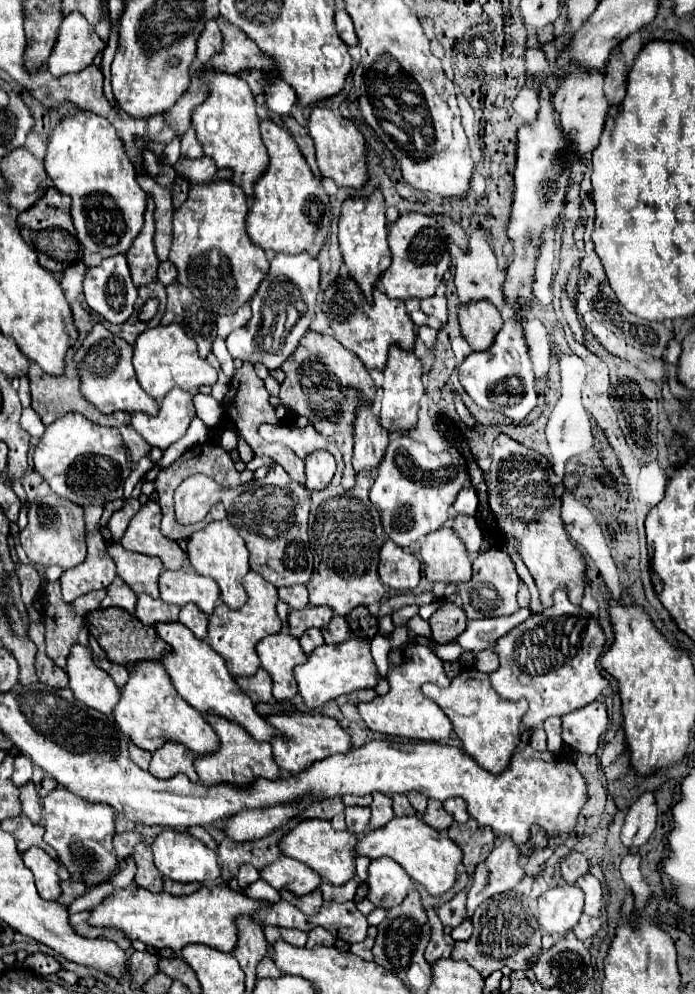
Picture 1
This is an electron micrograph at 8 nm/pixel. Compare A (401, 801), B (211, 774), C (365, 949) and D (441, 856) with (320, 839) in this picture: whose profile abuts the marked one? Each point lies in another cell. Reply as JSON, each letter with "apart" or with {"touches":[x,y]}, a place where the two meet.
{"A":"apart","B":"apart","C":"apart","D":{"touches":[354,847]}}

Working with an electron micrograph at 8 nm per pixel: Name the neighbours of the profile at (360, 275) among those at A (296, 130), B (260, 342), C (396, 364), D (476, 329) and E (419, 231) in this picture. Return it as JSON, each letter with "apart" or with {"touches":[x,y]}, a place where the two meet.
{"A":"apart","B":"apart","C":"apart","D":"apart","E":{"touches":[390,254]}}

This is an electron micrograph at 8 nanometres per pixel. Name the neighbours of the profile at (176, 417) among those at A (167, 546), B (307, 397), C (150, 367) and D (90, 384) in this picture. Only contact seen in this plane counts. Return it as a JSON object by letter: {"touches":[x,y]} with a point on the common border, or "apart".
{"A":"apart","B":"apart","C":{"touches":[173,388]},"D":{"touches":[148,413]}}

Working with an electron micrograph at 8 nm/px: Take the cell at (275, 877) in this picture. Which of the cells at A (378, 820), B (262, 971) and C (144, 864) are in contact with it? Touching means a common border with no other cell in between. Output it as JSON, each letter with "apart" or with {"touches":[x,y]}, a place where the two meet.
{"A":"apart","B":"apart","C":"apart"}

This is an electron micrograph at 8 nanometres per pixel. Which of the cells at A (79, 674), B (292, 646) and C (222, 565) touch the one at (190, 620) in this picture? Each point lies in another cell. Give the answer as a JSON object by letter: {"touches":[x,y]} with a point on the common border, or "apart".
{"A":"apart","B":"apart","C":"apart"}

